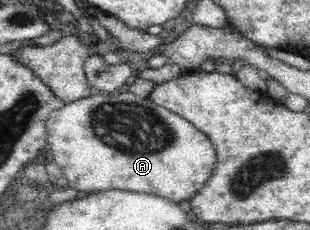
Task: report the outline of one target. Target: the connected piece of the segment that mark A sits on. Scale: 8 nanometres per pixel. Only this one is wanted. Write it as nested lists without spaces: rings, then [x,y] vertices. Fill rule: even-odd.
[[[118,90],[110,92],[109,94],[94,92],[87,98],[64,104],[60,109],[53,111],[48,116],[45,126],[47,142],[52,149],[53,161],[60,167],[66,179],[68,179],[68,187],[78,190],[78,192],[90,194],[111,190],[123,190],[163,197],[166,200],[179,204],[183,201],[190,201],[190,199],[204,187],[214,170],[214,157],[216,157],[216,152],[214,152],[214,145],[206,138],[205,134],[200,132],[192,122],[186,121],[186,118],[182,118],[178,116],[178,114],[170,112],[169,109],[161,105],[154,104],[154,102],[151,102],[148,98],[138,97],[134,95],[134,93],[119,93]]]

